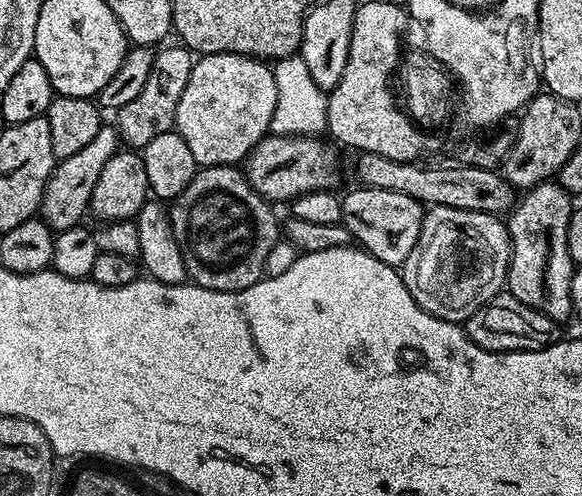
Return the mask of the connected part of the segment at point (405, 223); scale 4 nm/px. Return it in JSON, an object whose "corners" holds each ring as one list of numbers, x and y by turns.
{"corners":[[354,186,350,193,342,196,342,218,351,237,380,262,402,266,414,254,418,245,424,205,408,198,408,194,396,194,396,190,376,190]]}

